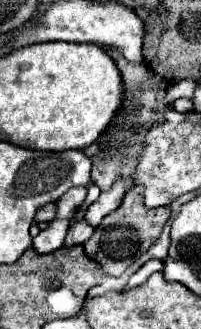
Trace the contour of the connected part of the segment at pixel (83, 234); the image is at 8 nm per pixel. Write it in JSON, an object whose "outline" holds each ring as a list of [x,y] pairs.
{"outline":[[[84,220],[72,224],[72,226],[68,228],[68,234],[66,234],[66,240],[64,240],[64,248],[84,244],[84,242],[92,236],[92,232],[94,232],[94,228],[92,228],[90,224],[86,224]]]}

